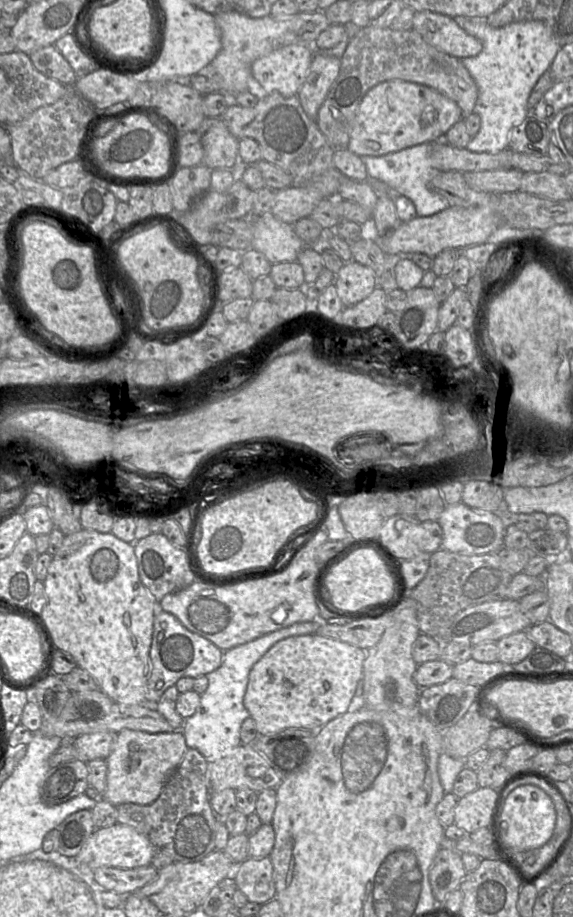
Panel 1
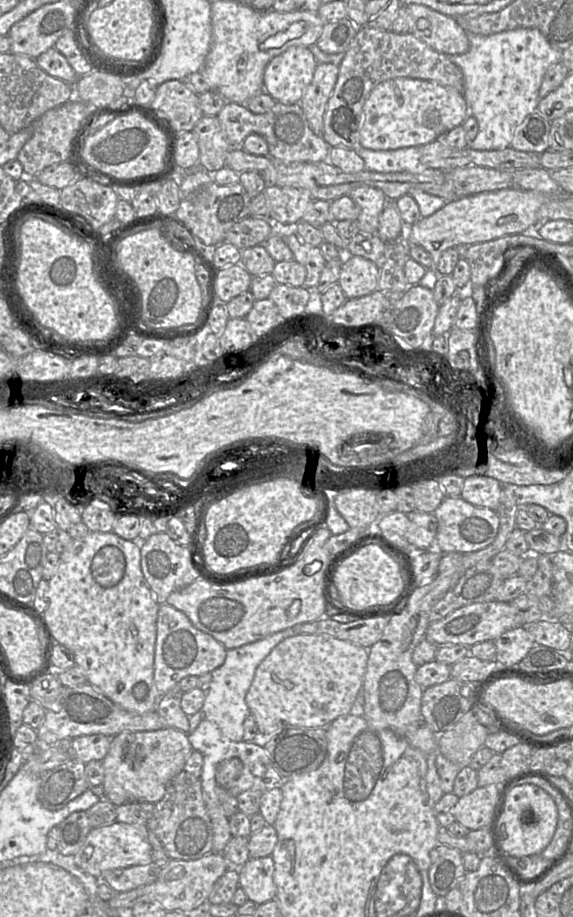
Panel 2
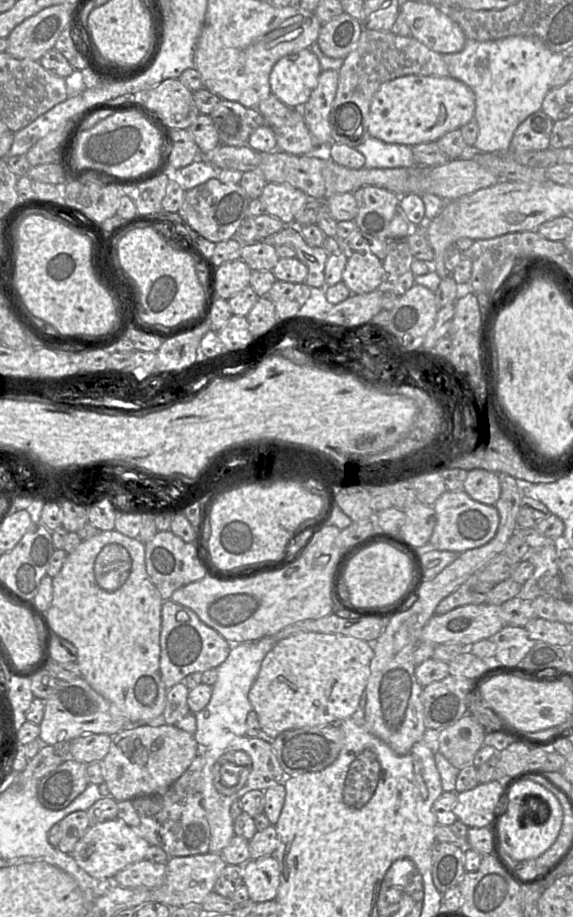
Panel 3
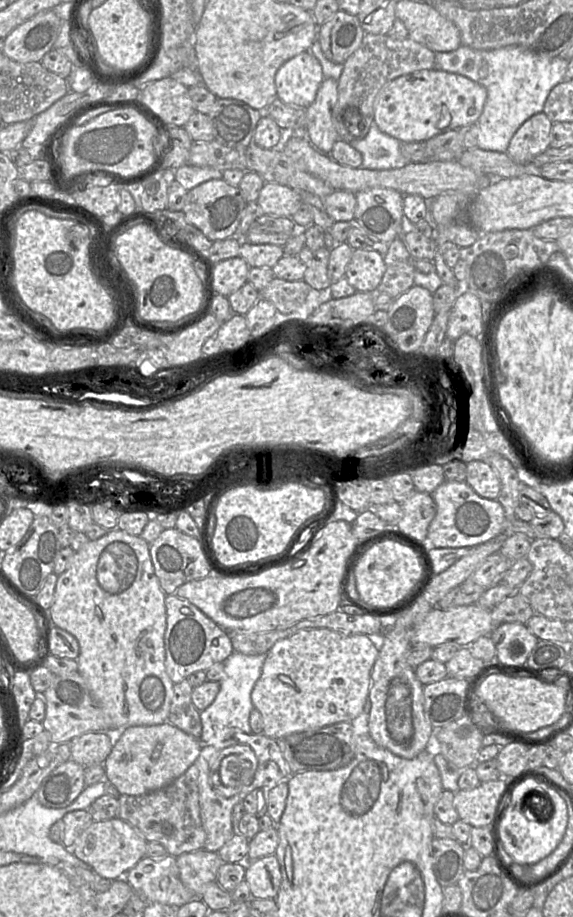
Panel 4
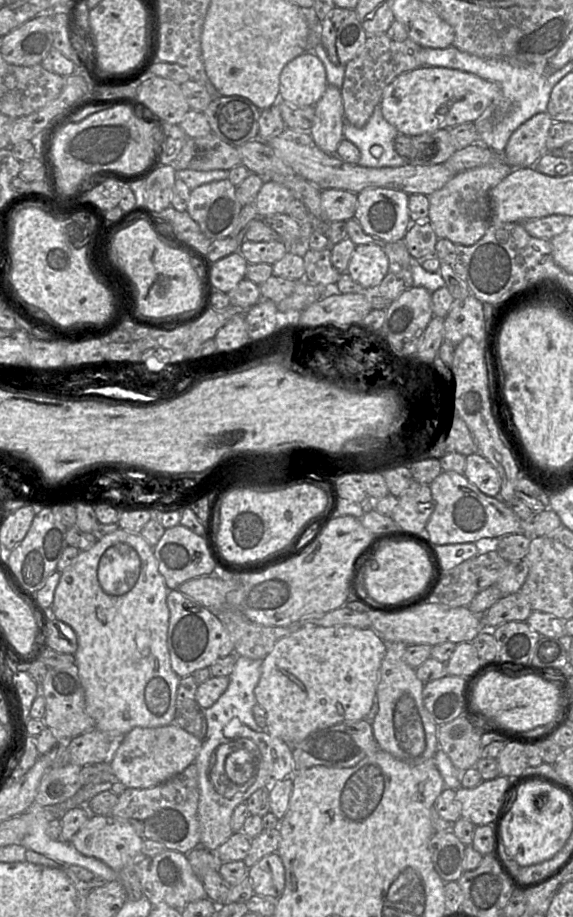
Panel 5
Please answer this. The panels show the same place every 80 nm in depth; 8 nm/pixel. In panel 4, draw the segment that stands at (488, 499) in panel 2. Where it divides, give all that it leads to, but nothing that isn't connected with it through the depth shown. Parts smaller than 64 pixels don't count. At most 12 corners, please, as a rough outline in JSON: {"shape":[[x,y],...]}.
{"shape":[[487,462],[467,463],[465,481],[497,500],[501,483]]}

